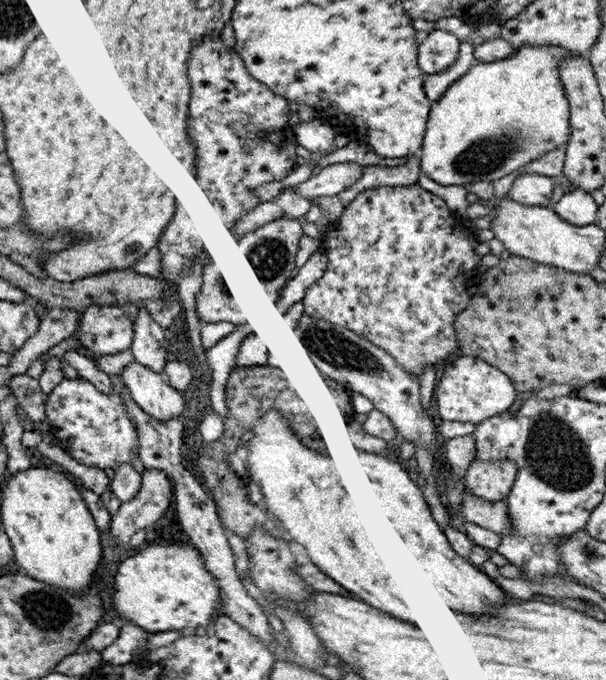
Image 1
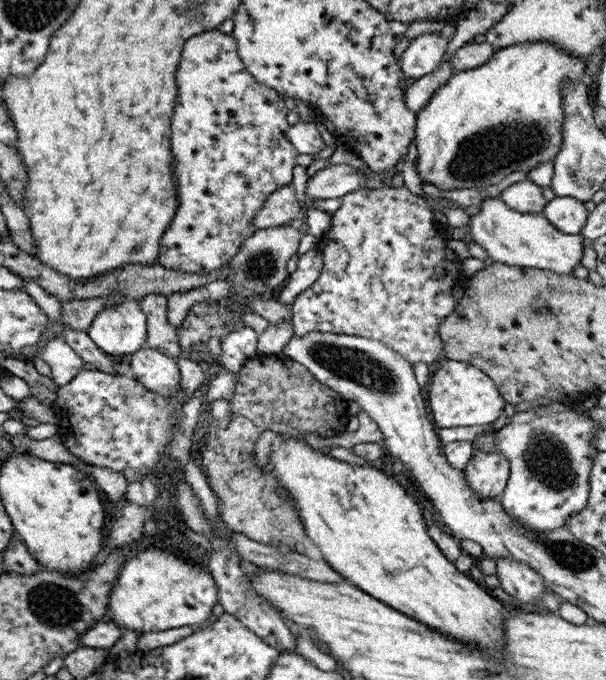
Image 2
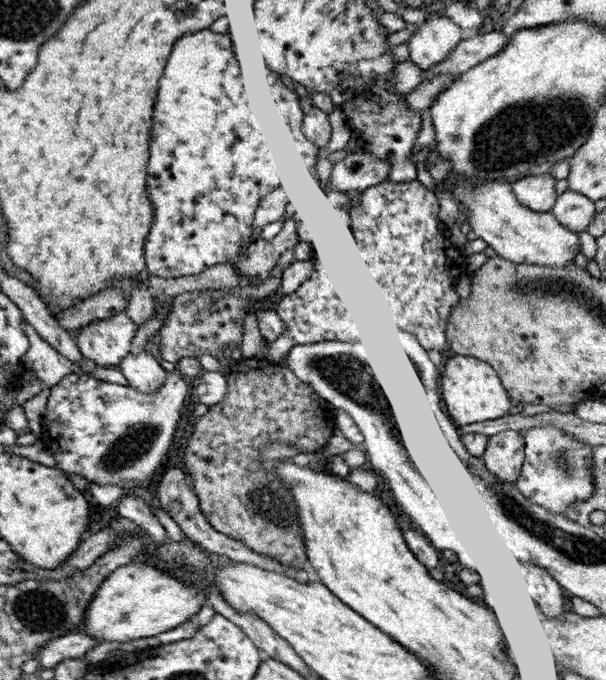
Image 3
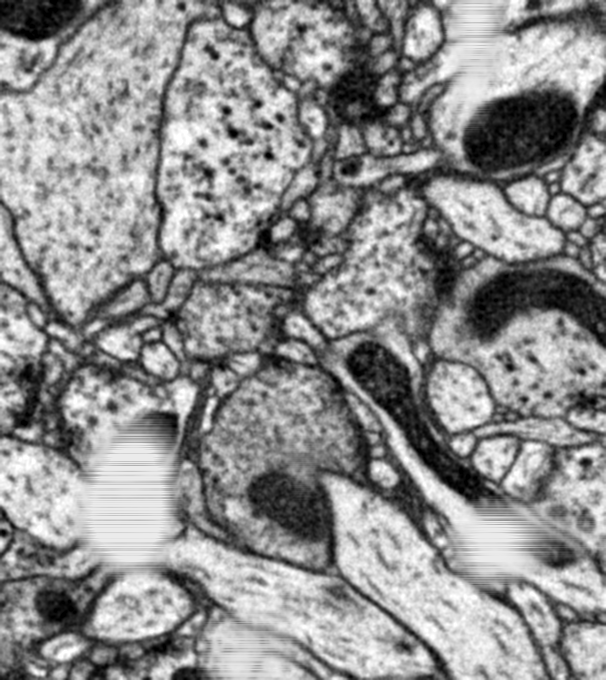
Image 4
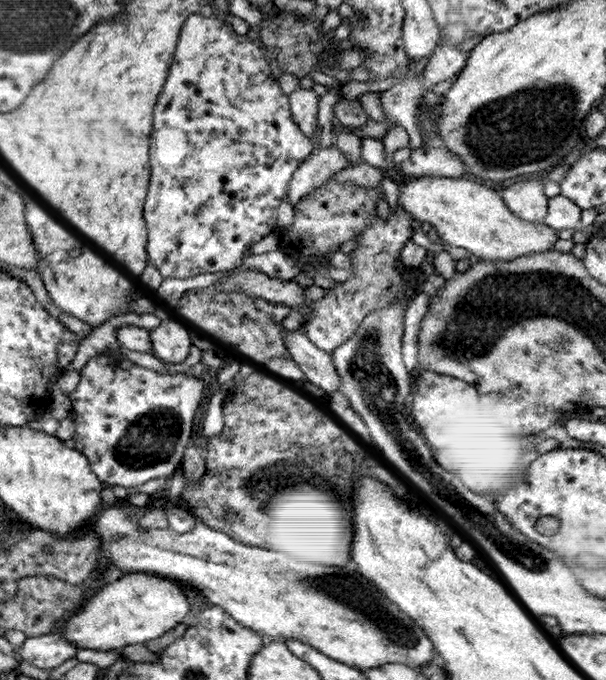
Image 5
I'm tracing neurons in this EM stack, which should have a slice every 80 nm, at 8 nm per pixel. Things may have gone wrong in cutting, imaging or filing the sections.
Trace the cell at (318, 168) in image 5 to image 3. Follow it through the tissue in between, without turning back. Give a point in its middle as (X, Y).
(270, 209)

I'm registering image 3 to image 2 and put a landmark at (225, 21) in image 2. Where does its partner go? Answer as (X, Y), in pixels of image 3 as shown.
(213, 26)

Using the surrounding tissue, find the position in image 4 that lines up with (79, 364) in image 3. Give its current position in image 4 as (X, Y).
(94, 358)

